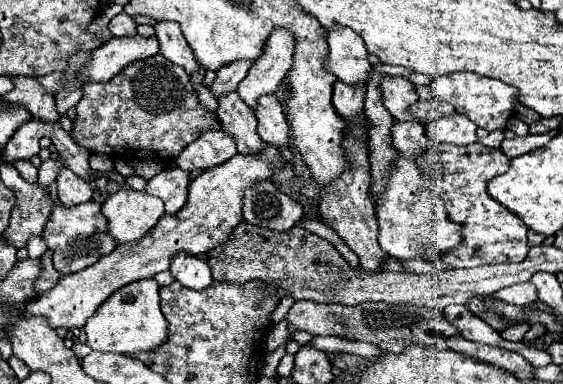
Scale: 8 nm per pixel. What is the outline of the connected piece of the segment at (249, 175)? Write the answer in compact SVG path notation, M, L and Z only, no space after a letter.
M272 145L266 147L268 149L258 157L246 157L238 153L236 157L232 157L232 161L226 161L224 165L198 175L188 187L186 205L176 215L166 213L144 239L128 245L118 245L112 253L100 257L100 261L90 265L90 269L64 275L50 291L28 301L22 309L22 315L42 315L52 329L80 329L114 291L128 283L148 279L160 271L166 271L176 253L184 251L190 255L200 255L224 243L230 237L232 229L242 221L244 187L252 185L258 179L268 181L272 177L274 165L284 165L278 149Z

